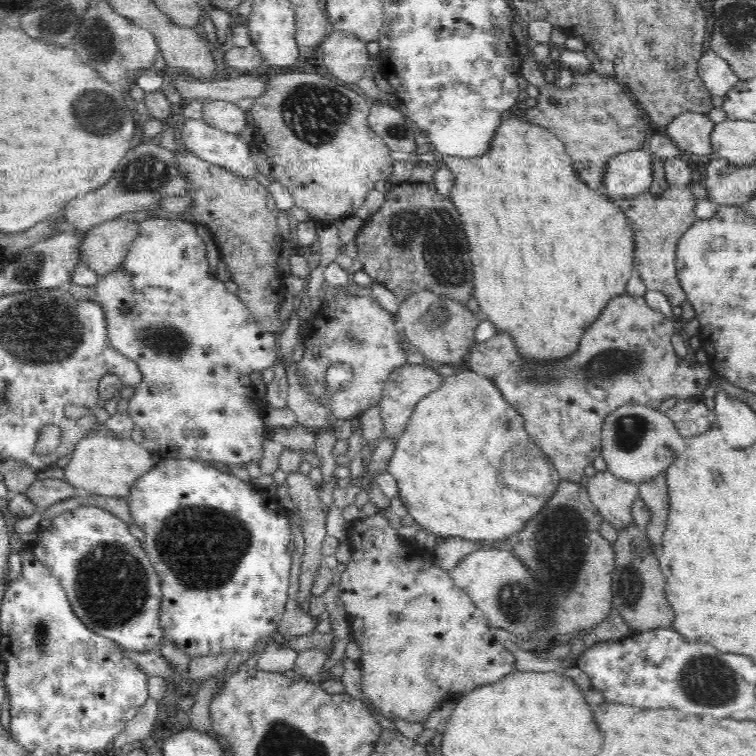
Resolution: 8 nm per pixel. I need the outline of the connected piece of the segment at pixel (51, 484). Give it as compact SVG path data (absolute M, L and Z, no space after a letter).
M37 479L25 492L25 495L36 507L48 508L61 500L72 498L76 494L76 487L62 479Z

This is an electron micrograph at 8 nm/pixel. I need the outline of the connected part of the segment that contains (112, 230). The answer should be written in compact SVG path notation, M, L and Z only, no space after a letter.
M120 218L93 226L82 240L79 263L95 270L100 277L116 271L130 254L138 230L136 221Z

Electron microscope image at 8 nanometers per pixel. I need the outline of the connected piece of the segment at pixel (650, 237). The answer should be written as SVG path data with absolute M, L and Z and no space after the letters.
M672 185L661 194L645 191L633 197L625 197L619 205L634 233L635 267L640 273L640 279L644 281L647 291L662 292L672 306L681 305L686 300L676 271L676 252L680 237L698 219L694 213L696 204L689 185Z

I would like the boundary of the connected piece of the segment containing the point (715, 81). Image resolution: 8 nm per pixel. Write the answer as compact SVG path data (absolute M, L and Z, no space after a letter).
M711 50L699 59L700 79L713 95L724 96L740 82L740 77L730 69L730 65Z

